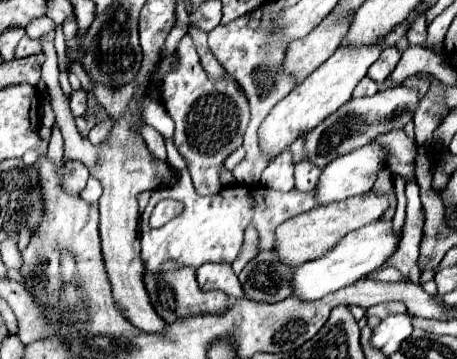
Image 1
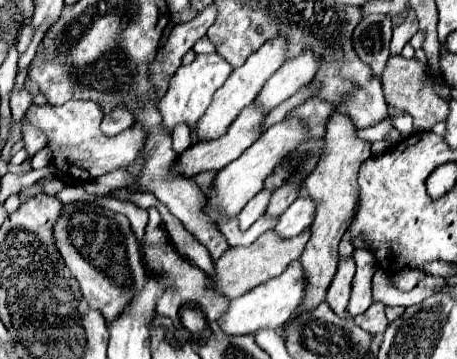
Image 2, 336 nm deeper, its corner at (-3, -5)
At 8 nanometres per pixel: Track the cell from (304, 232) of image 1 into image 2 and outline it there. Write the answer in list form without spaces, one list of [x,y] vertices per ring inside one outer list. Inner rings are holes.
[[[305,229],[297,237],[289,237],[289,239],[279,237],[275,231],[265,231],[255,243],[251,243],[247,247],[239,245],[239,247],[227,249],[221,255],[221,259],[215,263],[213,287],[219,289],[219,293],[223,293],[229,299],[235,299],[235,297],[251,291],[259,283],[265,283],[267,279],[279,275],[291,261],[299,259],[309,237],[311,237],[311,229]]]

